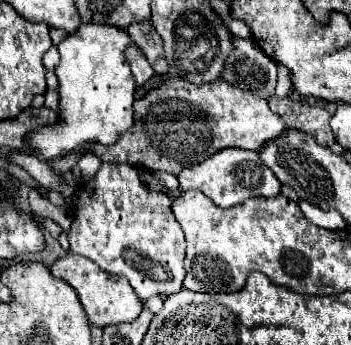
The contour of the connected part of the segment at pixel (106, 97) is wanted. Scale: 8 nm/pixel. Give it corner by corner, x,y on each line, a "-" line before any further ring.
81,24
75,34
69,34
57,46
61,54
55,70
59,78
61,122
35,132
29,142
29,152
33,150
41,160
51,160
63,152
81,148
85,142
113,144
119,134
133,126
135,80
125,56
131,46
135,46
135,42
127,30
111,24

